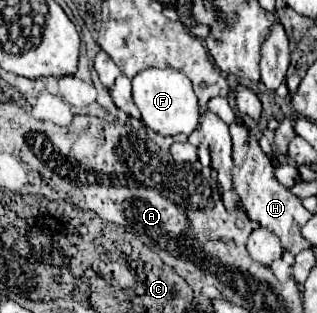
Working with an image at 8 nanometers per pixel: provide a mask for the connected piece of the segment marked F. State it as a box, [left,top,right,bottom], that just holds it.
[133,69,199,137]

